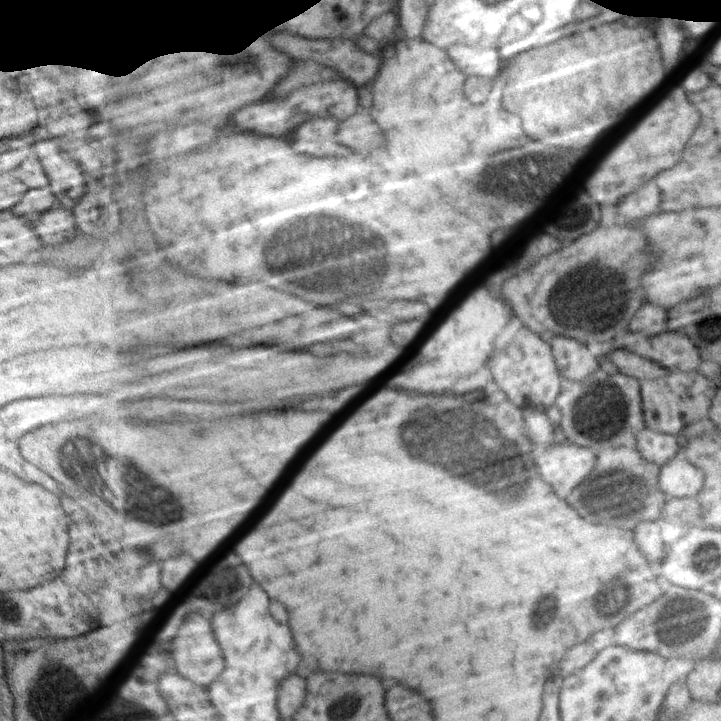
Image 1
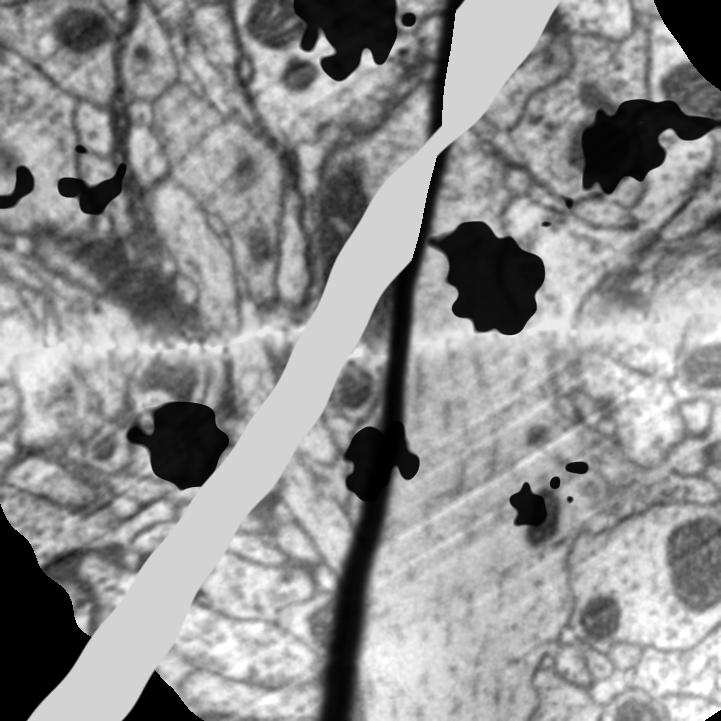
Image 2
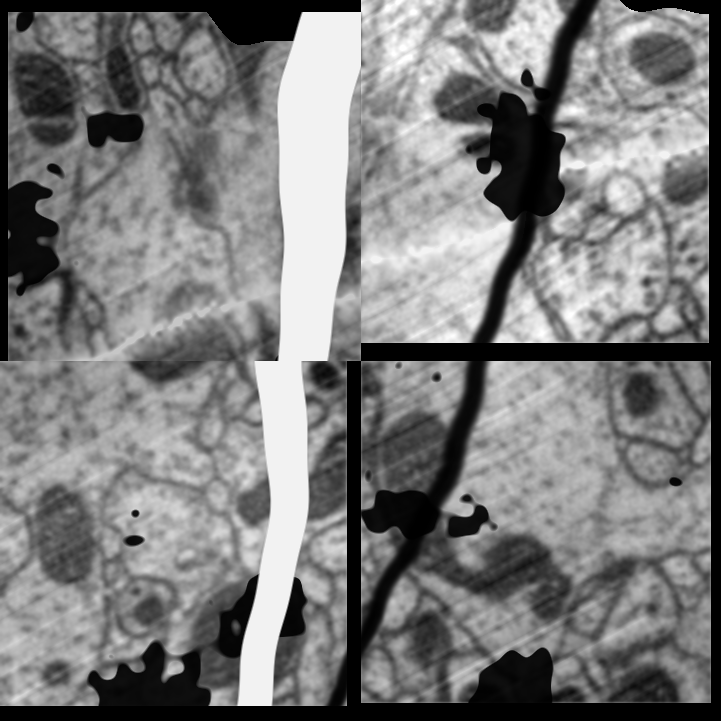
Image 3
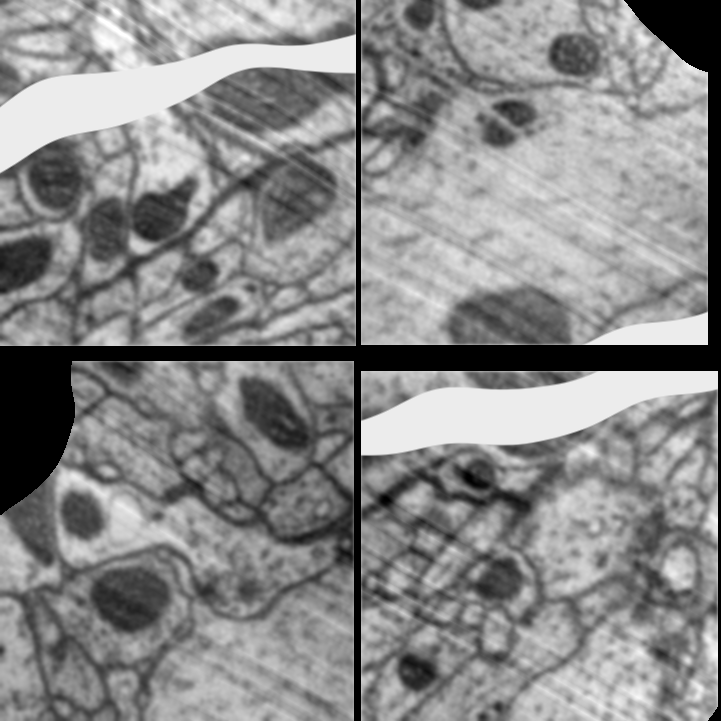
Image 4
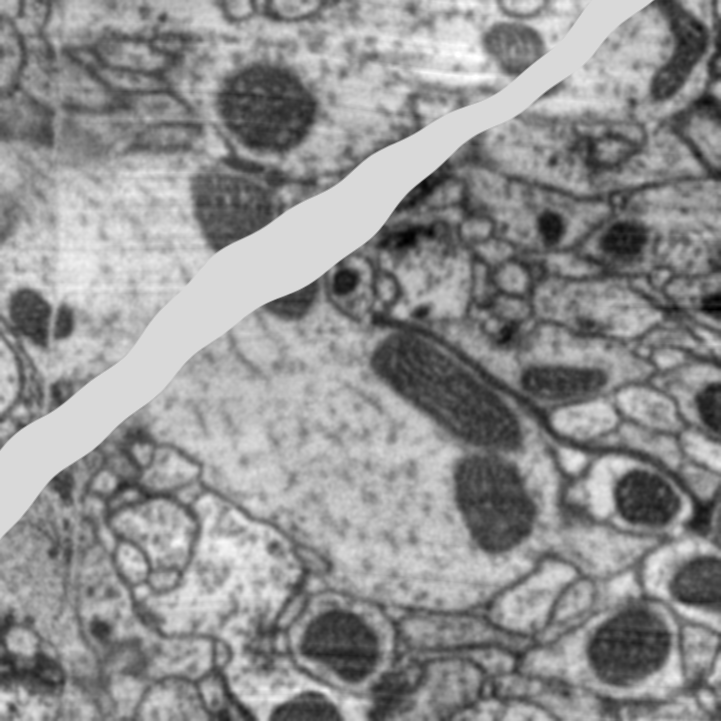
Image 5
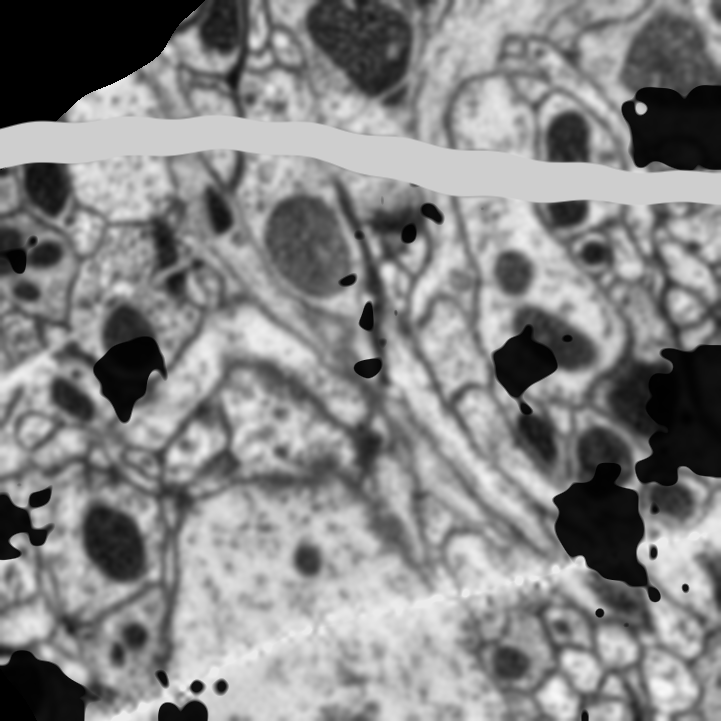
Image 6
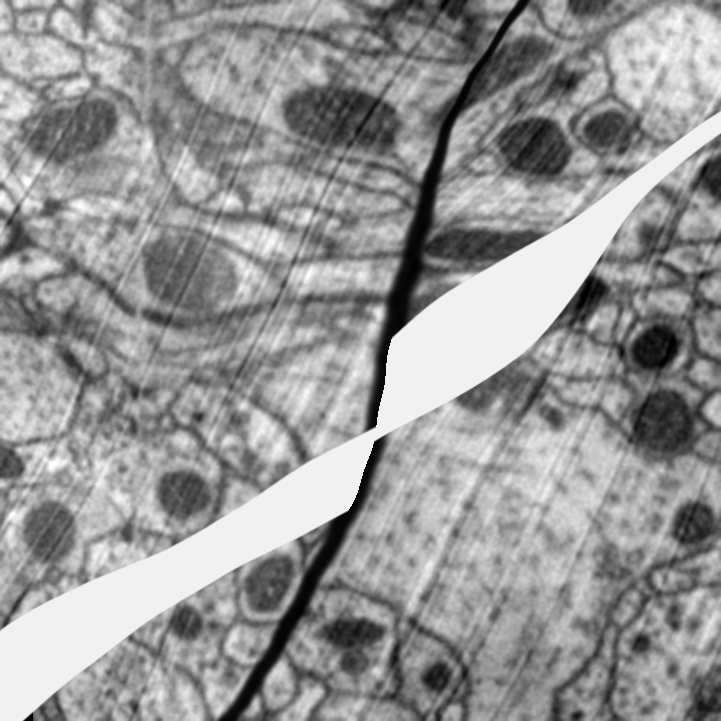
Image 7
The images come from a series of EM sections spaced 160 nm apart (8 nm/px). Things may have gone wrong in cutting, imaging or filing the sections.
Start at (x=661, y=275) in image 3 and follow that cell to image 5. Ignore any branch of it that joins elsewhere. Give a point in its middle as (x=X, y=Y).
(x=241, y=574)

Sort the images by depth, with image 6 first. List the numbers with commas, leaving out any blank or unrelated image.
6, 7, 1, 3, 5, 4, 2

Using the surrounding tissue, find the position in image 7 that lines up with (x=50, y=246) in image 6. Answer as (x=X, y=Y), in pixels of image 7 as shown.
(x=48, y=499)

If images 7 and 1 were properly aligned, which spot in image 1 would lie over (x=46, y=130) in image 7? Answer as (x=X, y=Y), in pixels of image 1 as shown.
(x=8, y=274)

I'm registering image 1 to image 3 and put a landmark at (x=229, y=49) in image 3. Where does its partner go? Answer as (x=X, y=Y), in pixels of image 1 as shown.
(x=28, y=266)

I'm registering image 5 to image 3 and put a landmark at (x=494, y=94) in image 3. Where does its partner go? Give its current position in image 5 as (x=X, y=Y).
(x=18, y=336)

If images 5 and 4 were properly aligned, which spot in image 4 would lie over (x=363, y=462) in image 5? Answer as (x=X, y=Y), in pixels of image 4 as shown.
(x=286, y=693)

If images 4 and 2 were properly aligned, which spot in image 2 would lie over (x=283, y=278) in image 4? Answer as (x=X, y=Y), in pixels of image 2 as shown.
(x=156, y=106)

